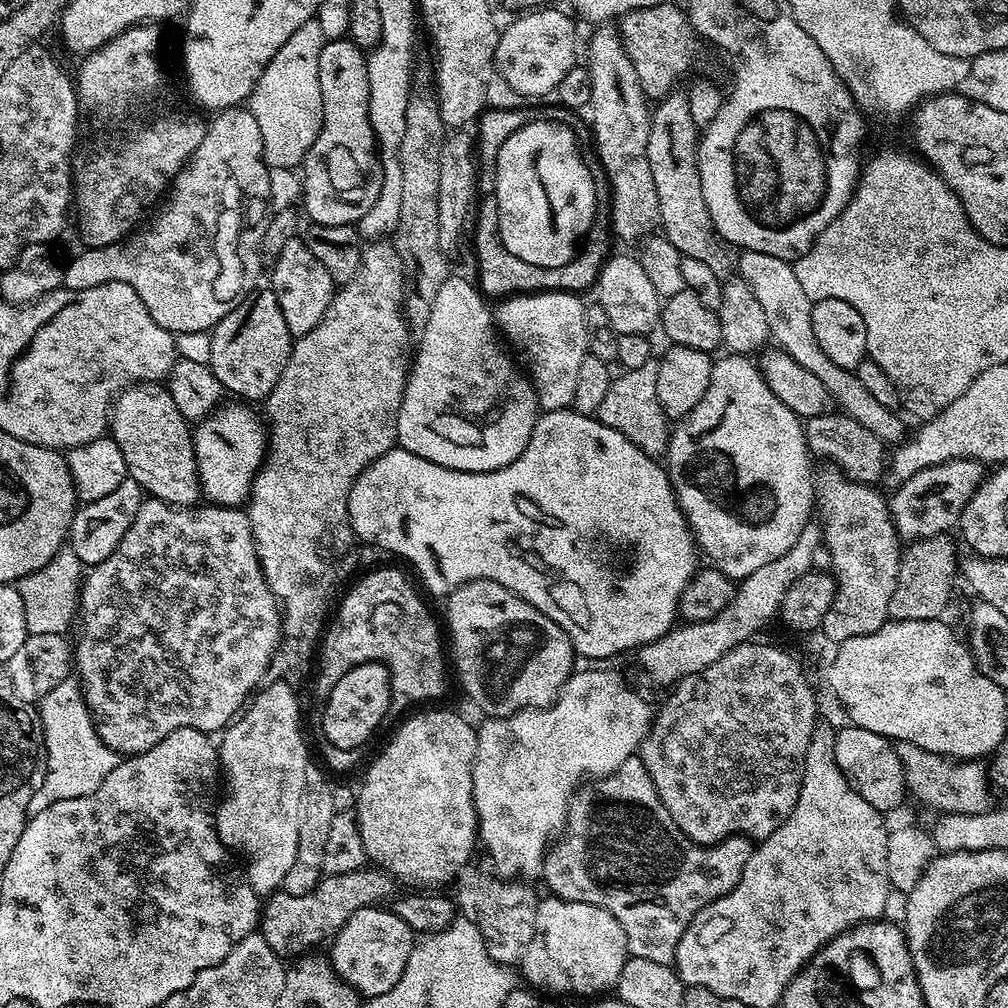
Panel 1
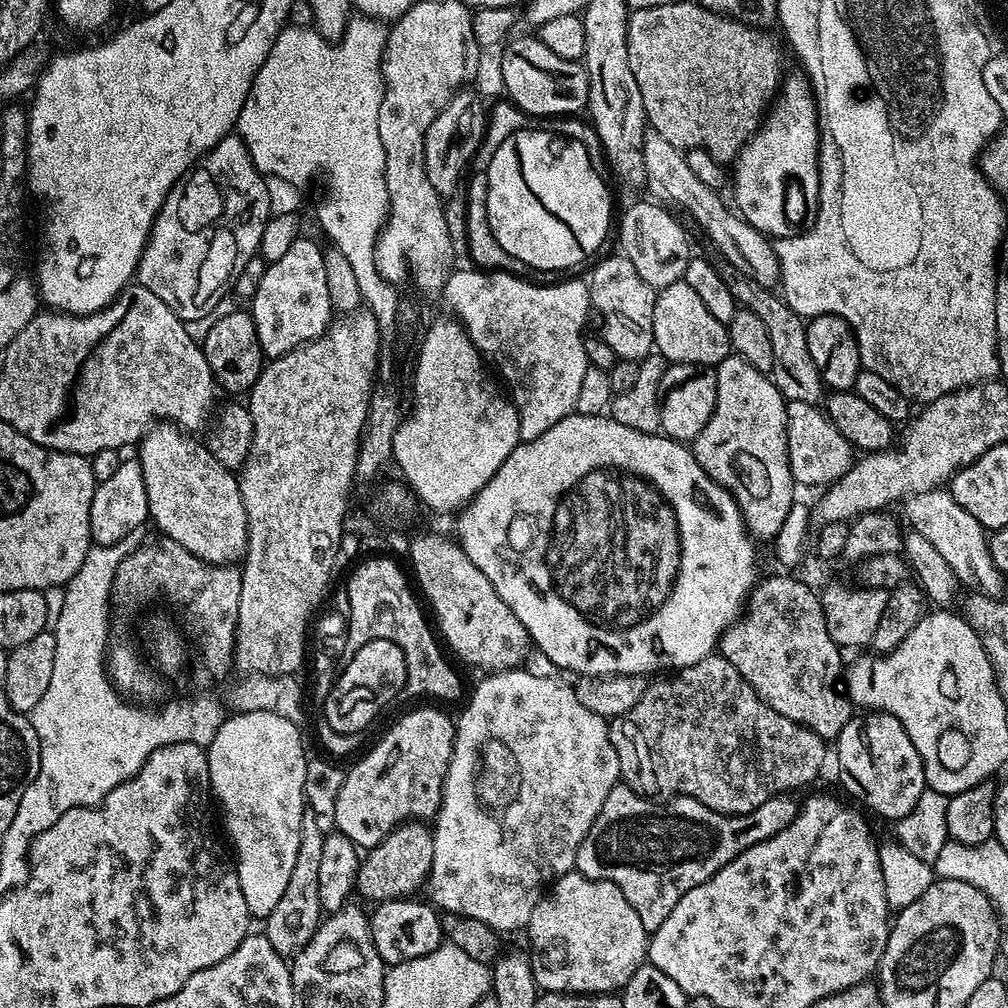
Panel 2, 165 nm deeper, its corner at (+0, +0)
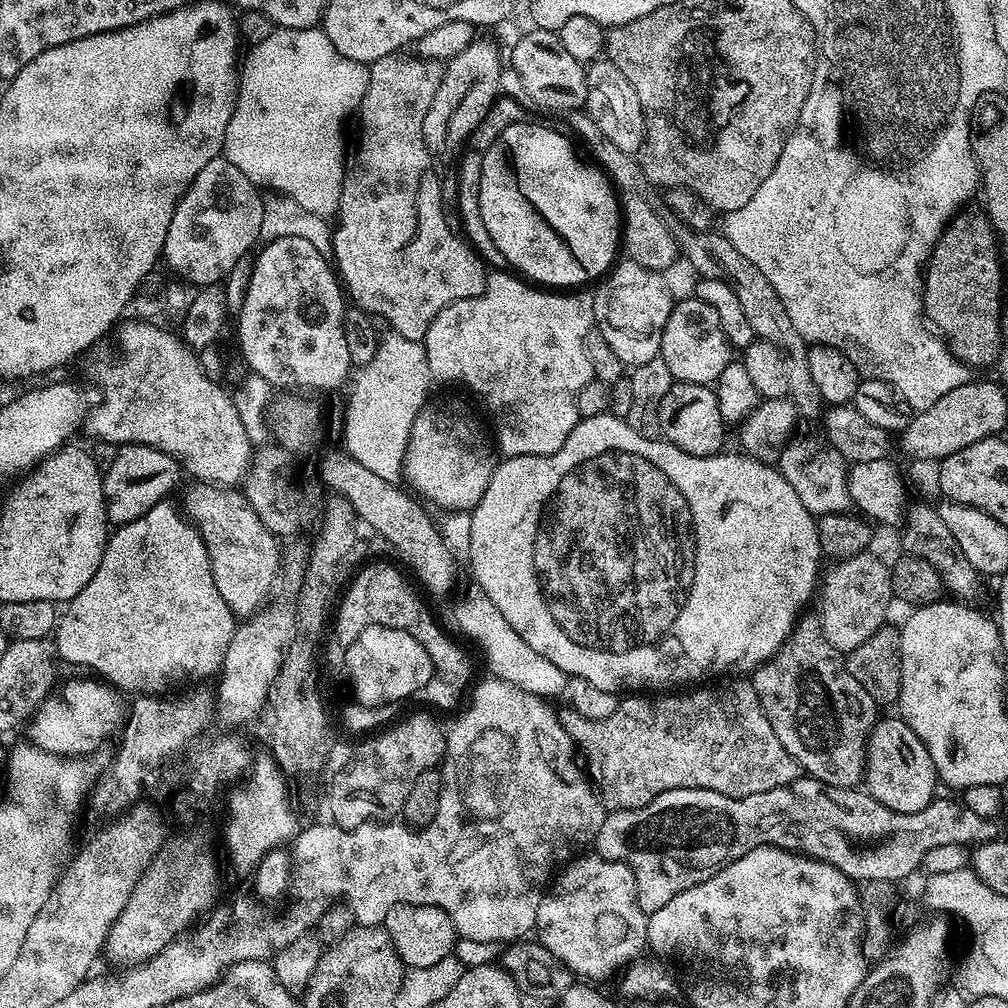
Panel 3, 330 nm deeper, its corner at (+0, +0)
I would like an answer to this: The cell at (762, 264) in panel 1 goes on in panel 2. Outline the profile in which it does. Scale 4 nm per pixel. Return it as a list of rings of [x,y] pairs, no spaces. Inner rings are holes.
[[[649,131],[644,137],[644,165],[648,171],[648,180],[656,183],[674,203],[680,208],[685,208],[694,219],[700,223],[700,228],[706,235],[712,239],[712,244],[732,263],[731,267],[742,276],[748,276],[754,282],[763,285],[772,286],[779,281],[780,263],[776,257],[776,250],[773,241],[764,233],[759,232],[754,226],[750,226],[744,221],[743,216],[737,214],[731,207],[730,209],[724,205],[724,200],[707,184],[706,181],[700,180],[700,176],[694,169],[688,165],[688,160],[681,149],[670,146],[670,142],[666,142],[666,138],[662,138],[662,134]]]

